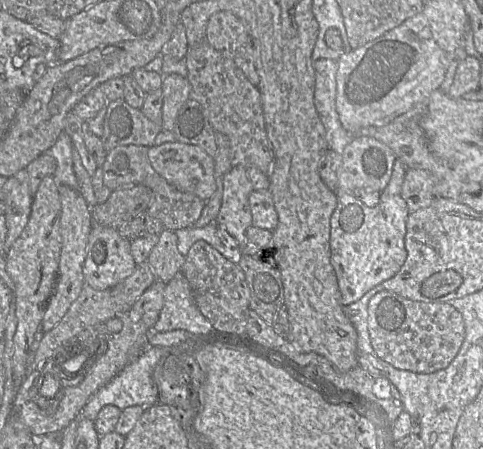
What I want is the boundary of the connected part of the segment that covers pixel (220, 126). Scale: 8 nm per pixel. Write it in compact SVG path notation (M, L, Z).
M206 40L188 46L186 65L191 85L189 99L202 106L213 130L228 138L231 166L256 167L269 175L274 154L266 133L259 89L247 80L231 59L212 48Z

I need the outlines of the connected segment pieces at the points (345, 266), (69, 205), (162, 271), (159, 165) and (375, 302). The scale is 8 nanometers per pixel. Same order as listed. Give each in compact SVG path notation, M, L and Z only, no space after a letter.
M397 158L394 162L389 183L380 192L379 203L373 207L366 206L351 193L337 192L337 206L330 219L329 247L330 263L337 277L341 293L341 304L343 306L358 301L370 289L393 277L398 273L406 260L407 252L404 239L407 217L410 211L401 197L401 188L406 170L405 164Z
M58 185L58 192L61 201L61 252L55 289L41 322L43 333L53 329L61 321L85 285L83 264L87 256L88 239L92 229L91 208L81 193L65 185Z
M163 230L147 262L157 281L163 283L170 282L181 271L185 256L177 248L177 236L173 231Z
M178 141L153 145L148 149L148 159L153 169L181 192L193 194L207 202L216 191L214 158L199 146Z
M383 290L368 304L368 331L378 357L397 369L432 373L445 369L456 357L465 337L461 313L450 303L426 303Z

